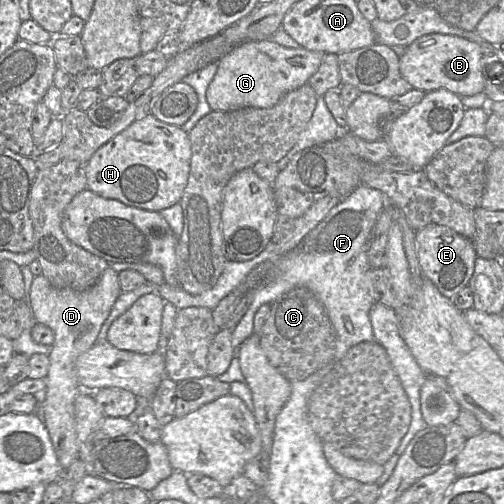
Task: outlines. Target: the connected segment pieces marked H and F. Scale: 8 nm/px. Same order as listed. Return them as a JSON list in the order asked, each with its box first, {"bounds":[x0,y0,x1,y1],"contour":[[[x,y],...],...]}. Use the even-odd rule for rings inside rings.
[{"bounds":[85,113,190,211],"contour":[[[149,113],[96,150],[85,165],[87,189],[128,206],[161,211],[180,202],[189,177],[190,159],[188,133]]]},{"bounds":[96,185,388,362],"contour":[[[359,185],[349,196],[332,208],[292,250],[283,255],[274,254],[275,243],[270,241],[266,248],[251,260],[227,260],[216,284],[199,295],[192,295],[179,285],[166,283],[156,285],[150,282],[146,282],[137,289],[122,292],[104,321],[96,343],[107,342],[107,332],[112,322],[143,295],[157,292],[165,302],[172,303],[178,310],[187,307],[206,307],[213,310],[225,296],[245,280],[250,272],[262,269],[264,271],[262,280],[251,290],[251,304],[232,332],[233,357],[237,357],[241,343],[253,334],[254,316],[261,305],[271,304],[293,288],[304,287],[320,301],[332,323],[336,333],[333,358],[337,362],[352,346],[374,340],[369,312],[375,300],[370,294],[368,271],[371,266],[367,251],[376,221],[388,203],[385,194],[380,190]]]}]

